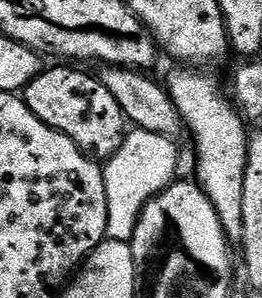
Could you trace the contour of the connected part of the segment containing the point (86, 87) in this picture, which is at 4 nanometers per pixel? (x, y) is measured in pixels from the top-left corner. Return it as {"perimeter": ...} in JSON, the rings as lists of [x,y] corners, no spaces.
{"perimeter":[[[43,68],[41,75],[32,79],[24,90],[24,100],[27,107],[48,127],[68,135],[76,147],[87,157],[93,157],[99,163],[109,161],[110,156],[122,145],[128,132],[128,122],[120,111],[120,103],[112,99],[112,91],[104,87],[97,76],[81,73],[81,68],[50,69]]]}

